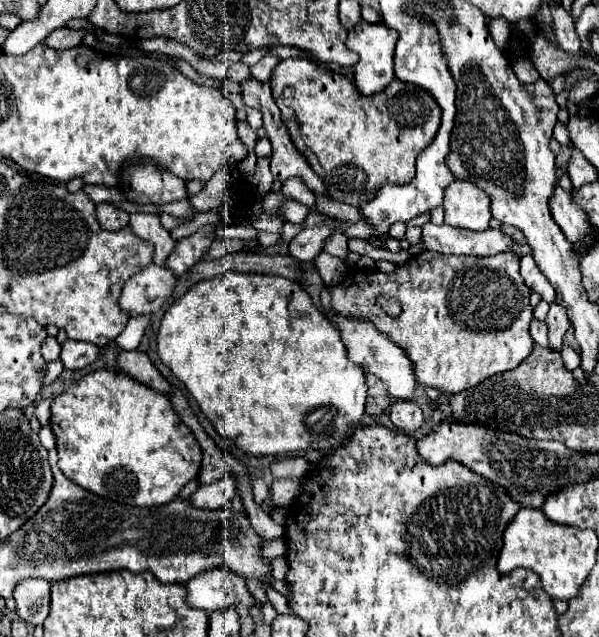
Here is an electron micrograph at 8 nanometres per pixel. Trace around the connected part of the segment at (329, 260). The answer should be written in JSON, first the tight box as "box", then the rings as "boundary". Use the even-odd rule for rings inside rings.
{"box":[314,252,346,286],"boundary":[[[322,252],[320,256],[316,256],[314,264],[316,264],[316,268],[318,268],[324,284],[328,284],[328,286],[336,284],[346,274],[346,262],[338,260],[336,256],[330,256],[326,252]]]}

